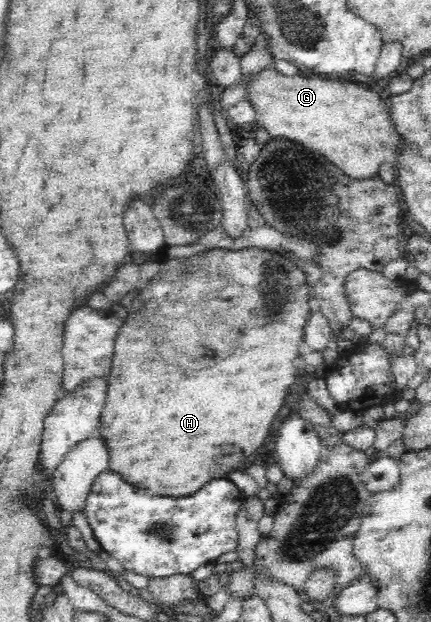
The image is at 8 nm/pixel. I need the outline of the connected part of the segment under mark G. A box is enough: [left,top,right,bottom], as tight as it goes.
[244,67,403,179]

